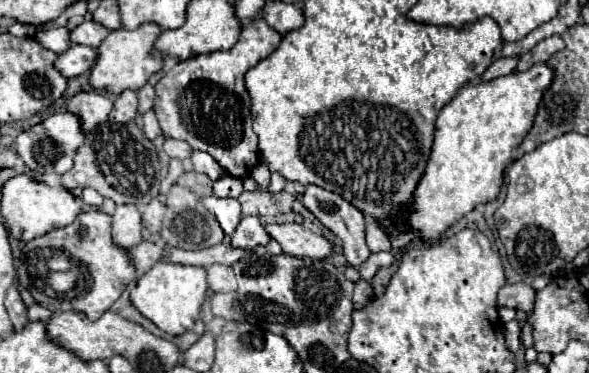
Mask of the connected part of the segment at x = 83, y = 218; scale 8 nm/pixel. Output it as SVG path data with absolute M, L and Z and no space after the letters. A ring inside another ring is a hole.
M89 210L89 212L81 212L69 226L57 228L41 238L23 244L17 276L19 276L19 284L31 292L31 296L39 306L45 306L53 312L79 310L85 312L89 320L97 320L113 306L113 302L123 294L127 284L135 280L135 266L129 258L129 252L125 248L115 246L111 240L111 216L101 210Z

